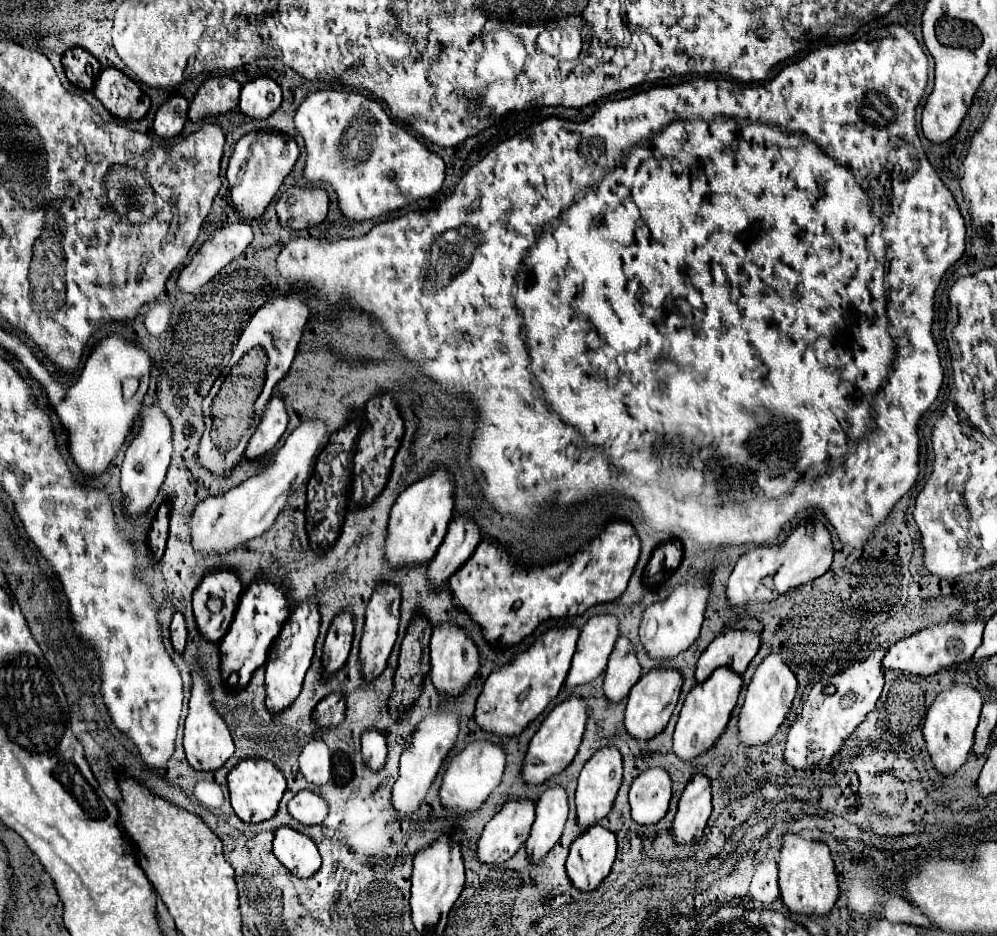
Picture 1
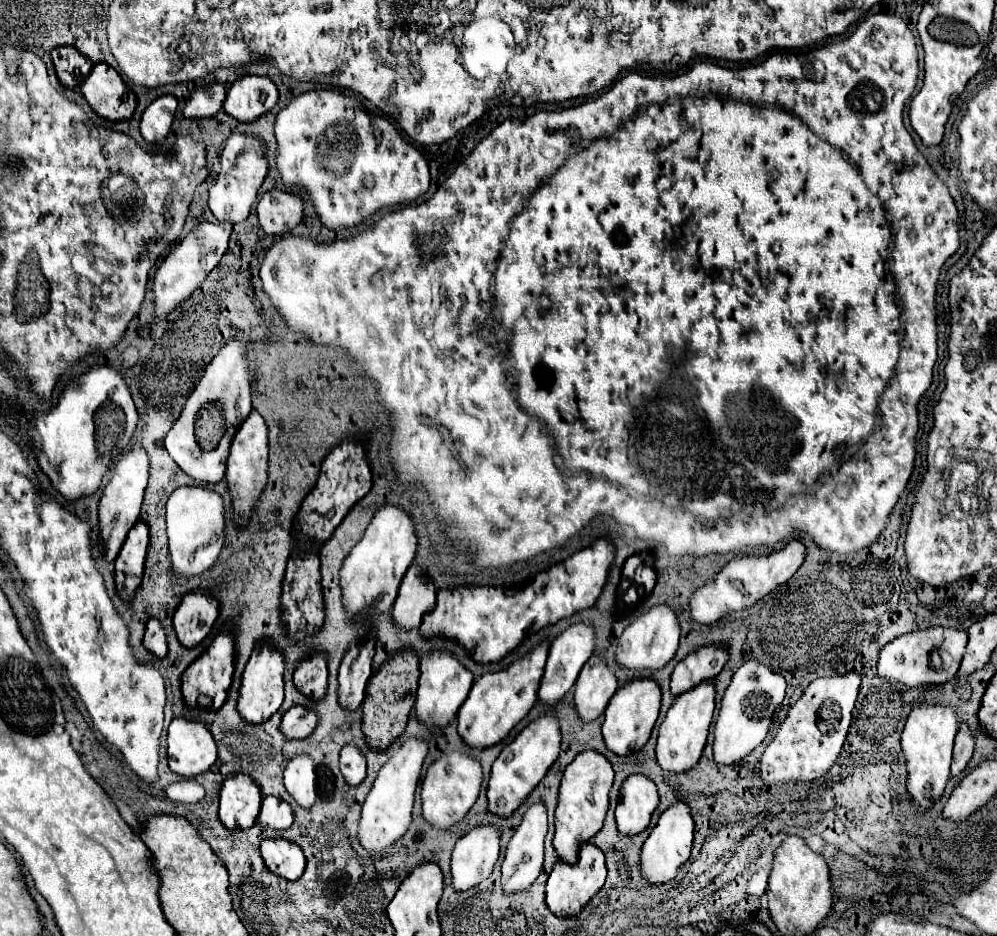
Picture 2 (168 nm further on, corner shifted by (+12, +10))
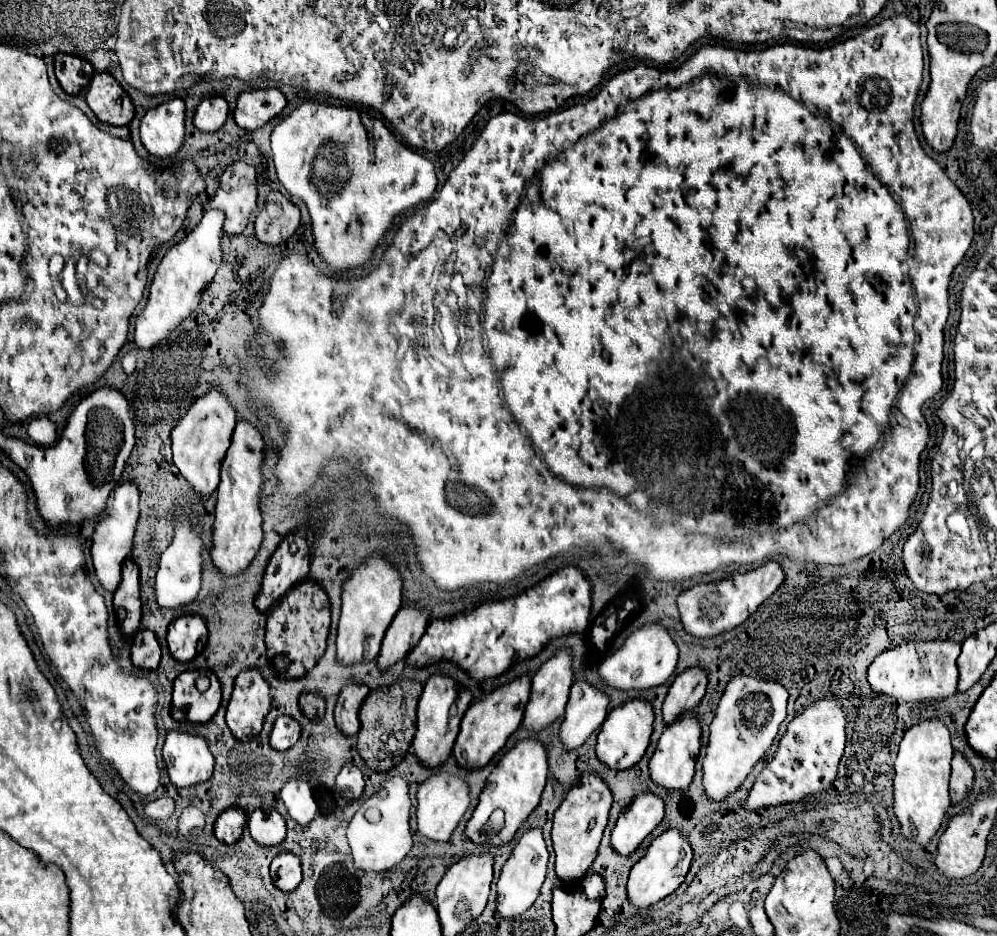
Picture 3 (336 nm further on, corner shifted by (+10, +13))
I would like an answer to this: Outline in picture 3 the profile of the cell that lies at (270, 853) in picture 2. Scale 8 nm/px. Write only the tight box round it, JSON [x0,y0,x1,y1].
[271,853,301,893]

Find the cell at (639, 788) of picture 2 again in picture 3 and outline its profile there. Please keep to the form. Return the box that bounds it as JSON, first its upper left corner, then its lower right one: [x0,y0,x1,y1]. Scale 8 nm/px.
[611,793,663,855]

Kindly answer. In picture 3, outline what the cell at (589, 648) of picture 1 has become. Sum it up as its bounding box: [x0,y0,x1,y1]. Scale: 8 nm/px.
[521,649,573,731]

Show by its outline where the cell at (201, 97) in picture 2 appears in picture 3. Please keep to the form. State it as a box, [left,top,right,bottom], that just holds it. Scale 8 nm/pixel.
[193,97,229,133]

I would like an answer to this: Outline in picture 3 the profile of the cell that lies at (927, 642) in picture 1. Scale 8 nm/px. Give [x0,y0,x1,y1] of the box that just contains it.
[867,641,961,703]

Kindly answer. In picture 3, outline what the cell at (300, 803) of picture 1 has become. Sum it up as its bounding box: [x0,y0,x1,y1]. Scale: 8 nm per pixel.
[249,809,285,847]

